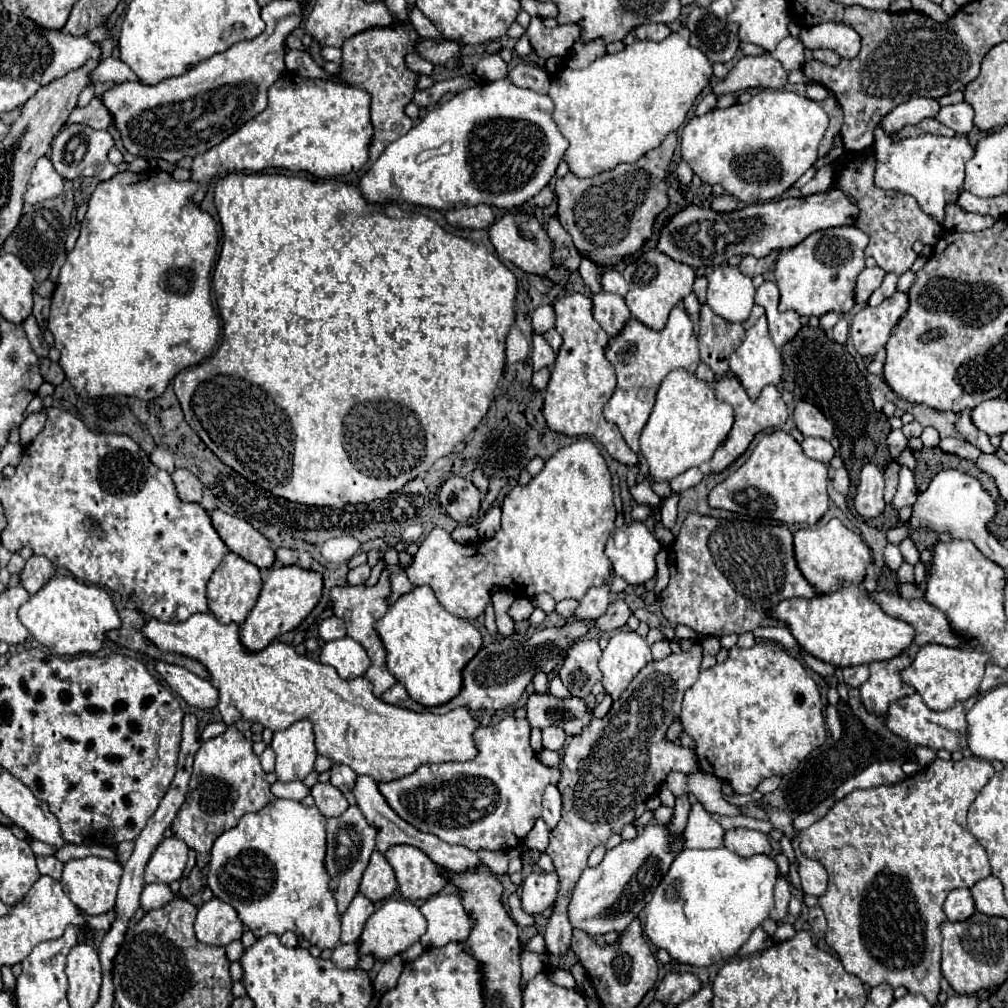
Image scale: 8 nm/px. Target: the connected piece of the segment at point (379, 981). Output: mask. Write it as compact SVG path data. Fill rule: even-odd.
M395 955L393 959L389 959L389 961L383 965L383 969L379 971L379 975L375 977L375 981L373 981L375 991L377 991L379 995L383 995L385 991L393 989L393 987L397 985L397 979L399 979L401 971L403 971L403 959L401 959L399 955Z

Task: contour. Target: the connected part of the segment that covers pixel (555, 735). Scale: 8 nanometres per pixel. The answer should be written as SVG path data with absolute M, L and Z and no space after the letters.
M547 727L547 729L543 731L543 747L545 747L545 749L559 751L559 749L563 747L565 739L567 739L567 735L565 735L563 729L559 729L559 727Z

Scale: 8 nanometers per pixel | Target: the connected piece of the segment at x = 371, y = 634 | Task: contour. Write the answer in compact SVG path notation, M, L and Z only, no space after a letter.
M387 567L383 569L379 581L371 587L367 585L357 585L357 587L351 587L351 585L343 585L343 587L333 587L331 593L329 593L329 603L331 603L331 609L333 609L333 615L335 617L341 617L347 625L347 635L353 637L357 643L361 643L371 659L371 665L369 669L365 671L365 679L369 679L373 683L373 689L375 689L375 697L381 697L389 687L393 687L397 683L397 679L385 669L385 661L387 661L387 655L385 655L385 647L383 647L383 641L381 637L377 635L375 631L375 623L377 619L381 619L387 609L389 609L389 601L387 597L391 595L391 579L389 579L389 571Z

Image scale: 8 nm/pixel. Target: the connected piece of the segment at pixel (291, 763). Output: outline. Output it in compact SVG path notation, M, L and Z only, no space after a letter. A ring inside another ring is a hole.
M301 719L283 731L275 731L271 749L277 755L277 779L303 781L313 771L313 763L317 757L311 721Z

